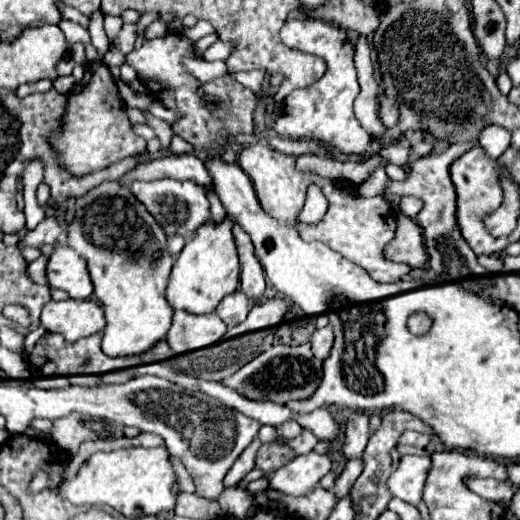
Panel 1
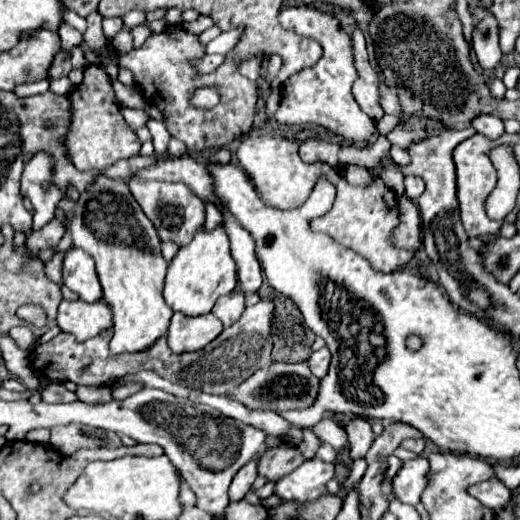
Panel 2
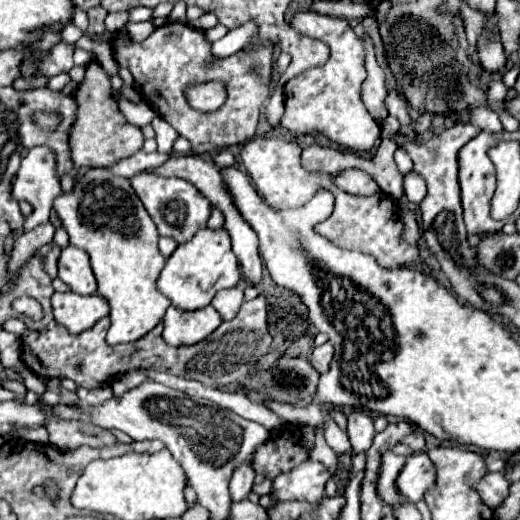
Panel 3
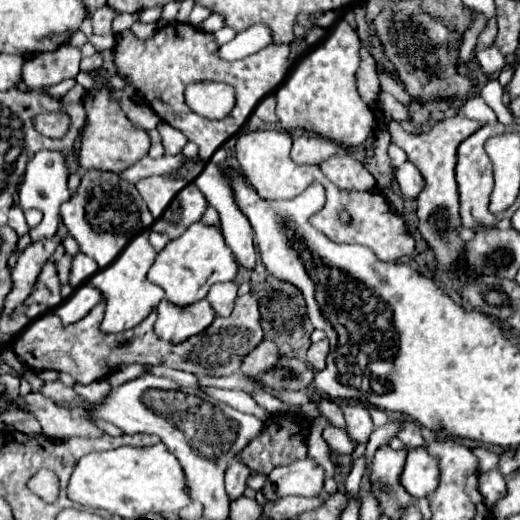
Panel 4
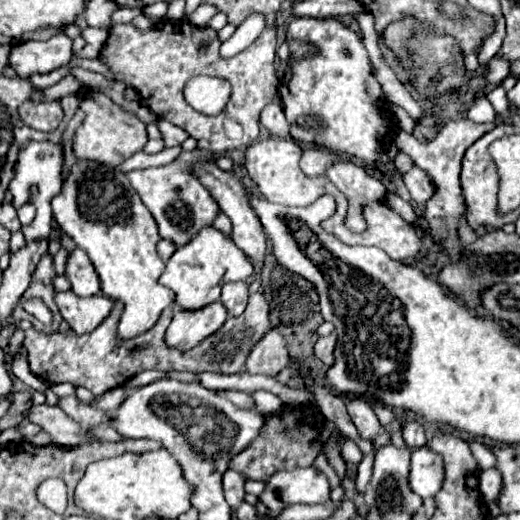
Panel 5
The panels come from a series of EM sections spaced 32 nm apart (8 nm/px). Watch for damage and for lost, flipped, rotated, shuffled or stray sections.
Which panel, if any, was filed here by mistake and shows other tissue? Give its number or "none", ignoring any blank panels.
none

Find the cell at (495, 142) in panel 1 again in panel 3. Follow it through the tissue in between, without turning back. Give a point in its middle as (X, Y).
(485, 119)

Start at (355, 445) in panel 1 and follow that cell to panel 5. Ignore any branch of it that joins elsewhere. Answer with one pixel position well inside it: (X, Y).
(368, 427)

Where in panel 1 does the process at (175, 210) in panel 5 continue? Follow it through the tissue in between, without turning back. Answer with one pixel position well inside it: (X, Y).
(181, 206)

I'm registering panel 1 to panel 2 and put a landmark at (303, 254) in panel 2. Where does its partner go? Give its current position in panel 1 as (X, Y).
(301, 259)

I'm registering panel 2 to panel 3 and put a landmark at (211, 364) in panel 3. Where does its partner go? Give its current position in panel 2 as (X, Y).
(213, 371)

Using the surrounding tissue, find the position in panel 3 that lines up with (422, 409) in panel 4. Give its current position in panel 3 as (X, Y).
(424, 411)

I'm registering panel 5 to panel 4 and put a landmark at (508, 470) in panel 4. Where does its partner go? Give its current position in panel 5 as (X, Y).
(507, 469)

